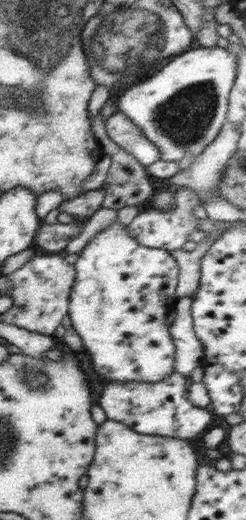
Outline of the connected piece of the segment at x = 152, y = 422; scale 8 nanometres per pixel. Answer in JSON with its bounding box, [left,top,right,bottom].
[97,372,214,439]

